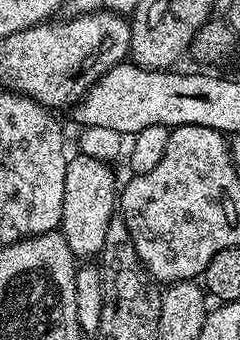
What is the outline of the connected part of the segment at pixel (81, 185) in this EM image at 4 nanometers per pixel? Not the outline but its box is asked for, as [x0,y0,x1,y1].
[59,155,119,259]

